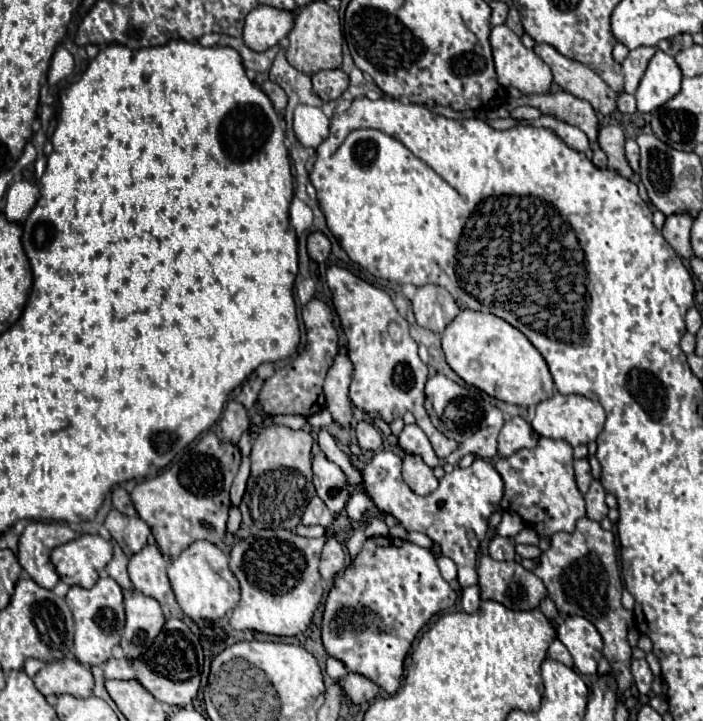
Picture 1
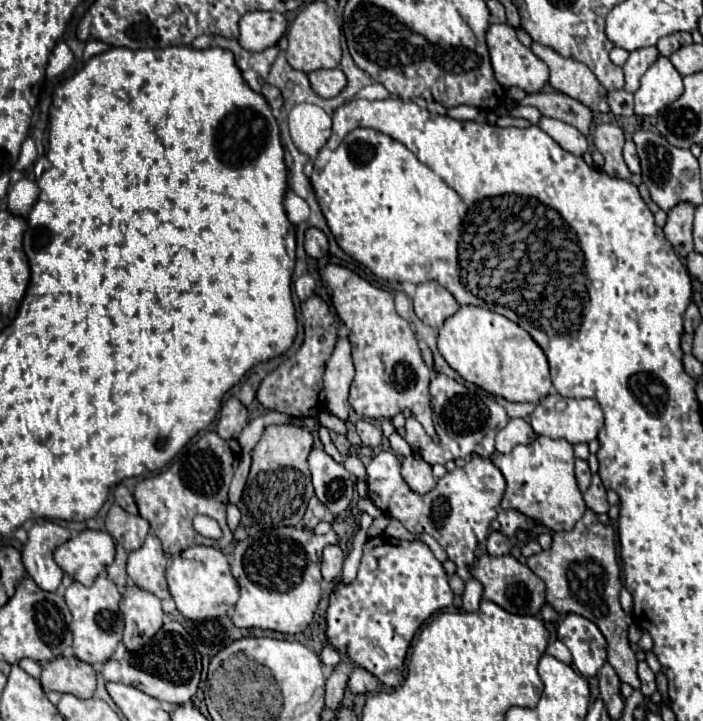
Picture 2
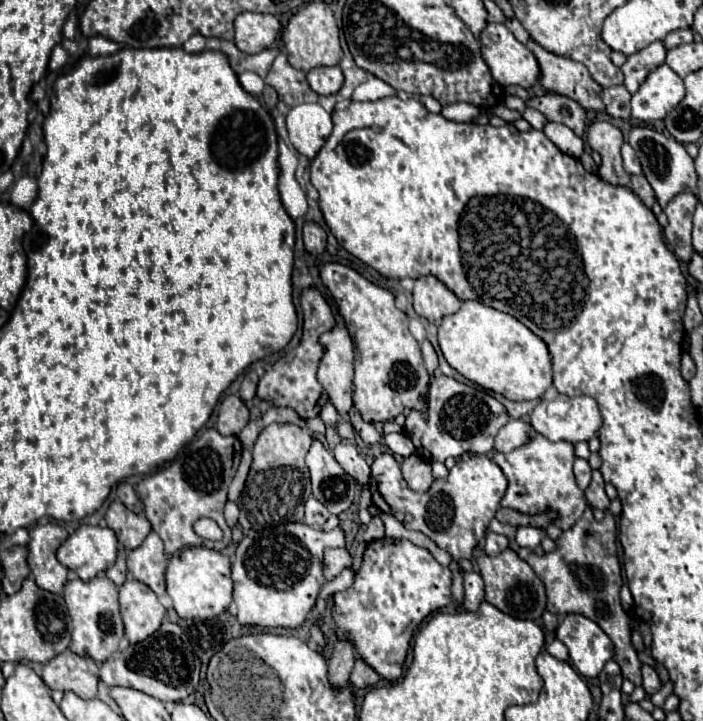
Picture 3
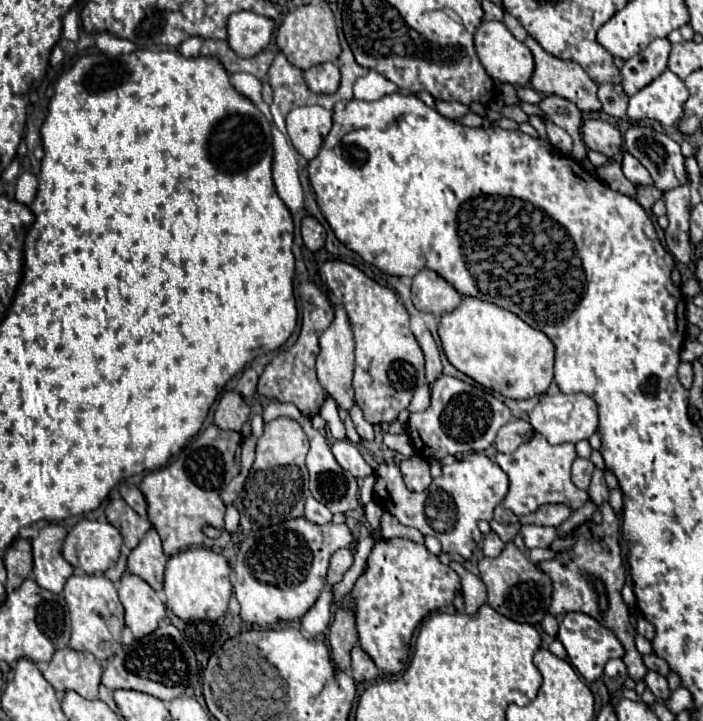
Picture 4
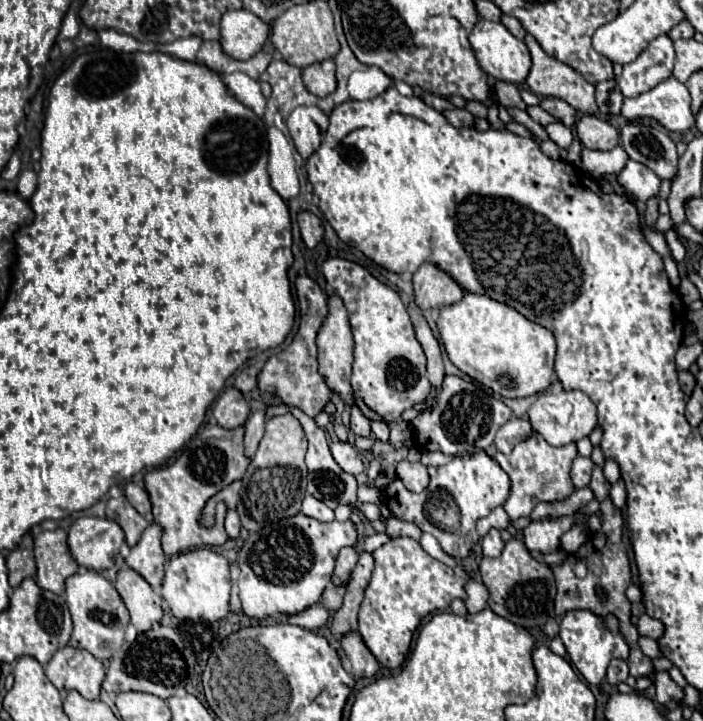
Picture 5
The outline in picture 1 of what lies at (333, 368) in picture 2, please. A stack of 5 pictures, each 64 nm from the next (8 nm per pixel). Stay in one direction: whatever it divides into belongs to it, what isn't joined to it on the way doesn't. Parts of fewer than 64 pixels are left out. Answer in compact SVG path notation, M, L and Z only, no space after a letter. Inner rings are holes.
M342 346L324 380L326 408L340 426L350 426L350 420L352 420L352 404L348 398L348 386L352 380L352 372L354 368L348 358L348 350L346 346Z

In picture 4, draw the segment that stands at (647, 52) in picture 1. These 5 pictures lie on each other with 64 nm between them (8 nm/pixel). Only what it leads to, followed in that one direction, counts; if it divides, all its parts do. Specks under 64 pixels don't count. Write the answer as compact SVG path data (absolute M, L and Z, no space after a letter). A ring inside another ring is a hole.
M656 38L648 44L648 48L644 48L640 54L624 62L620 74L622 74L622 88L628 96L648 86L668 68L670 48L672 44L668 38Z

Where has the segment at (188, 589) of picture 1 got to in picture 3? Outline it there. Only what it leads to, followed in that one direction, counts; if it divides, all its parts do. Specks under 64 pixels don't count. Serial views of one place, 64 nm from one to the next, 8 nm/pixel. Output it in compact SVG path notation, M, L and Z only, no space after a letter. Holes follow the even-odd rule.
M186 548L170 558L166 568L166 590L174 602L174 610L180 618L216 618L228 610L232 602L232 578L230 560L222 552L210 548Z

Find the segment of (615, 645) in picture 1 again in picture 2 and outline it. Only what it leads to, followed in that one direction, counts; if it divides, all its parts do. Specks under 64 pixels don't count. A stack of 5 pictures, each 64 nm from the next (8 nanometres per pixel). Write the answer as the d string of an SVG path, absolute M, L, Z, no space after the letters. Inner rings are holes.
M586 510L586 514L576 522L576 526L570 532L554 534L554 542L552 542L552 548L548 550L548 554L546 554L546 550L542 550L540 554L528 556L526 564L538 578L544 580L548 606L552 606L558 614L568 614L568 612L580 614L580 616L592 620L602 630L602 634L608 640L608 662L616 668L622 682L628 682L630 686L638 688L640 686L640 678L636 674L638 662L636 662L636 654L628 642L626 614L618 602L622 582L620 582L620 568L618 568L618 558L616 558L614 528L598 522L596 514L592 510ZM564 544L572 544L572 550L576 552L578 562L568 564L568 562L564 562L564 556L560 562L560 548L564 548ZM582 566L588 576L582 576ZM548 592L550 592L550 596L548 596Z

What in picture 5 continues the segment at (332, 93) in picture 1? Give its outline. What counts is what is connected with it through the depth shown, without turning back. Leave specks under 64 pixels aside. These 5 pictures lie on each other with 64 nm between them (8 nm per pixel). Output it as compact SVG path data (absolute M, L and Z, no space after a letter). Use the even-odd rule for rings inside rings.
M324 60L310 64L302 70L304 86L316 96L328 96L336 90L336 76L334 76L334 62Z

